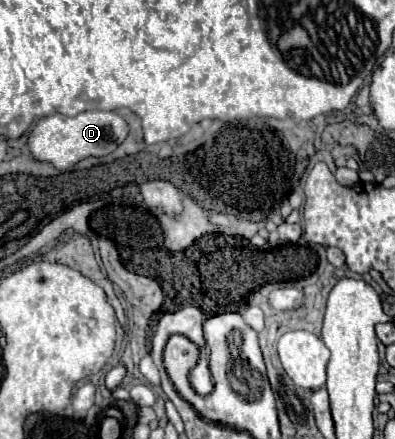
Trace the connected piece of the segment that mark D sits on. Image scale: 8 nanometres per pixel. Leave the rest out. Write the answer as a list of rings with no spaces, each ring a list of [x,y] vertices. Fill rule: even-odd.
[[[89,110],[73,118],[63,114],[51,114],[35,124],[29,136],[29,150],[37,160],[51,162],[57,170],[67,170],[87,156],[111,154],[127,138],[127,134],[129,134],[129,126],[117,112]]]

